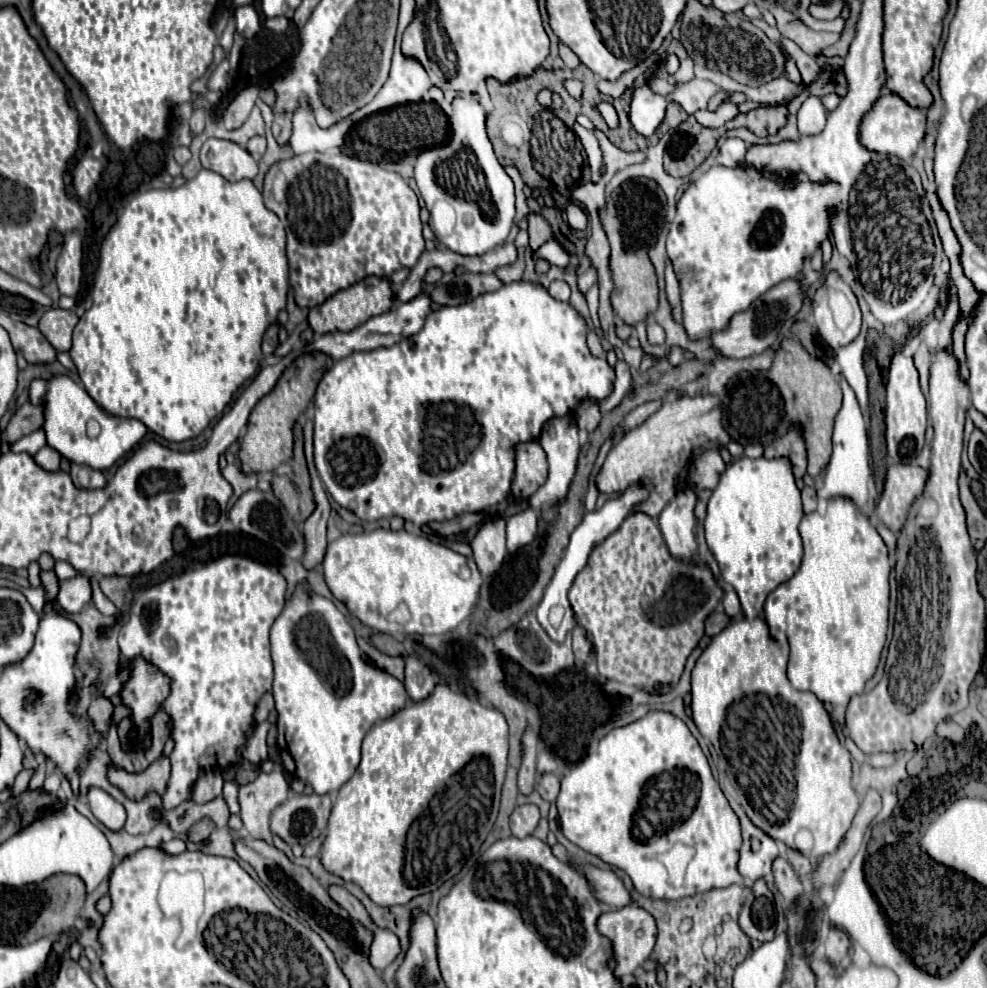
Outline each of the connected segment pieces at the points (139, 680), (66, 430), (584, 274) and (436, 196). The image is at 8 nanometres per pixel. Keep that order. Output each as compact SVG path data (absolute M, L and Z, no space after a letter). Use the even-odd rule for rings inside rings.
M140 655L130 659L126 663L126 667L130 669L130 675L128 675L128 679L124 681L124 685L120 689L120 699L122 699L122 705L130 709L130 725L132 725L126 743L134 751L140 751L142 745L144 745L144 739L152 733L152 717L158 711L162 711L162 705L164 705L166 697L172 691L172 679L166 673L162 673L156 665L152 665L144 657L140 657Z
M52 375L50 379L34 379L30 385L30 403L44 409L44 433L48 445L62 457L74 463L88 465L92 469L110 469L124 453L128 453L144 435L146 427L138 419L122 419L104 413L84 391L82 385L72 381L68 375ZM90 419L100 423L100 435L90 439L86 425Z
M586 265L578 267L578 289L582 293L588 293L588 289L596 283L596 271L592 271L592 267L588 269Z
M480 93L454 97L450 103L450 141L442 147L432 147L416 157L414 179L418 183L420 195L430 211L430 227L436 239L448 249L462 255L482 255L500 245L514 223L514 183L506 175L504 167L498 163L492 143L486 133L488 111L480 103Z

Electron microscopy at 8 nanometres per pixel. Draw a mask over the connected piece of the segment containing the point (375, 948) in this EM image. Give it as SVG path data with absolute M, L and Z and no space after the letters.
M374 925L374 933L372 935L374 937L372 937L368 961L370 961L370 965L374 969L382 971L400 953L400 943L398 943L398 937L392 935L392 931L380 931L380 927L376 927L376 925Z

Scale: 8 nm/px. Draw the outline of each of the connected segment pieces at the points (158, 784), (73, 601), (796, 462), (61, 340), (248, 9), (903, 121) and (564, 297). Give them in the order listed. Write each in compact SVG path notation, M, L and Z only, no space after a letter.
M160 757L142 773L128 773L118 767L108 767L108 781L118 787L128 799L140 801L150 793L162 795L170 781L170 759Z
M78 575L74 579L62 581L60 591L56 595L56 605L64 609L66 613L78 613L84 605L88 605L92 599L90 581L84 575Z
M794 427L786 437L774 441L770 447L766 447L763 456L767 459L786 457L792 465L794 477L800 481L807 472L807 450L804 447L804 439L798 427Z
M52 307L42 315L38 329L54 345L54 349L68 351L72 345L72 329L76 323L78 315L74 311Z
M242 5L236 9L236 29L242 37L252 37L260 29L260 17L252 5Z
M886 93L880 95L870 111L862 117L860 123L860 143L874 153L886 153L886 155L896 155L904 161L910 161L918 143L922 141L926 131L926 115L922 109L914 109L908 103L904 103L900 97Z
M554 281L554 283L550 283L548 293L550 293L554 299L558 299L558 301L568 301L568 299L570 299L570 287L568 287L568 283L564 283L564 281Z

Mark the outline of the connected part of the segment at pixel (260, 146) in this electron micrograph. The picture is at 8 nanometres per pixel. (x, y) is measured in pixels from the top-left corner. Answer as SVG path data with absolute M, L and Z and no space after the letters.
M252 137L248 143L246 143L246 149L254 155L254 157L260 157L264 151L266 151L266 137Z

